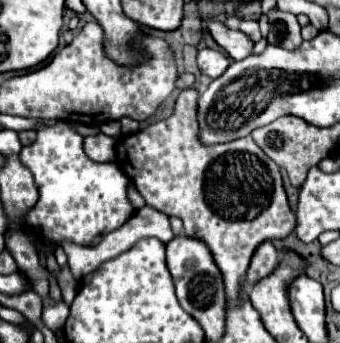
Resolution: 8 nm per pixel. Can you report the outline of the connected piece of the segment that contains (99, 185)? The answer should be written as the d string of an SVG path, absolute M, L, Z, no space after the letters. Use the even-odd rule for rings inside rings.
M58 121L50 127L38 129L38 139L22 147L20 161L32 171L40 199L28 211L26 225L42 239L56 243L68 239L78 245L98 245L104 235L126 223L132 215L132 205L126 195L128 177L114 163L94 163L82 149L84 137L68 123Z

